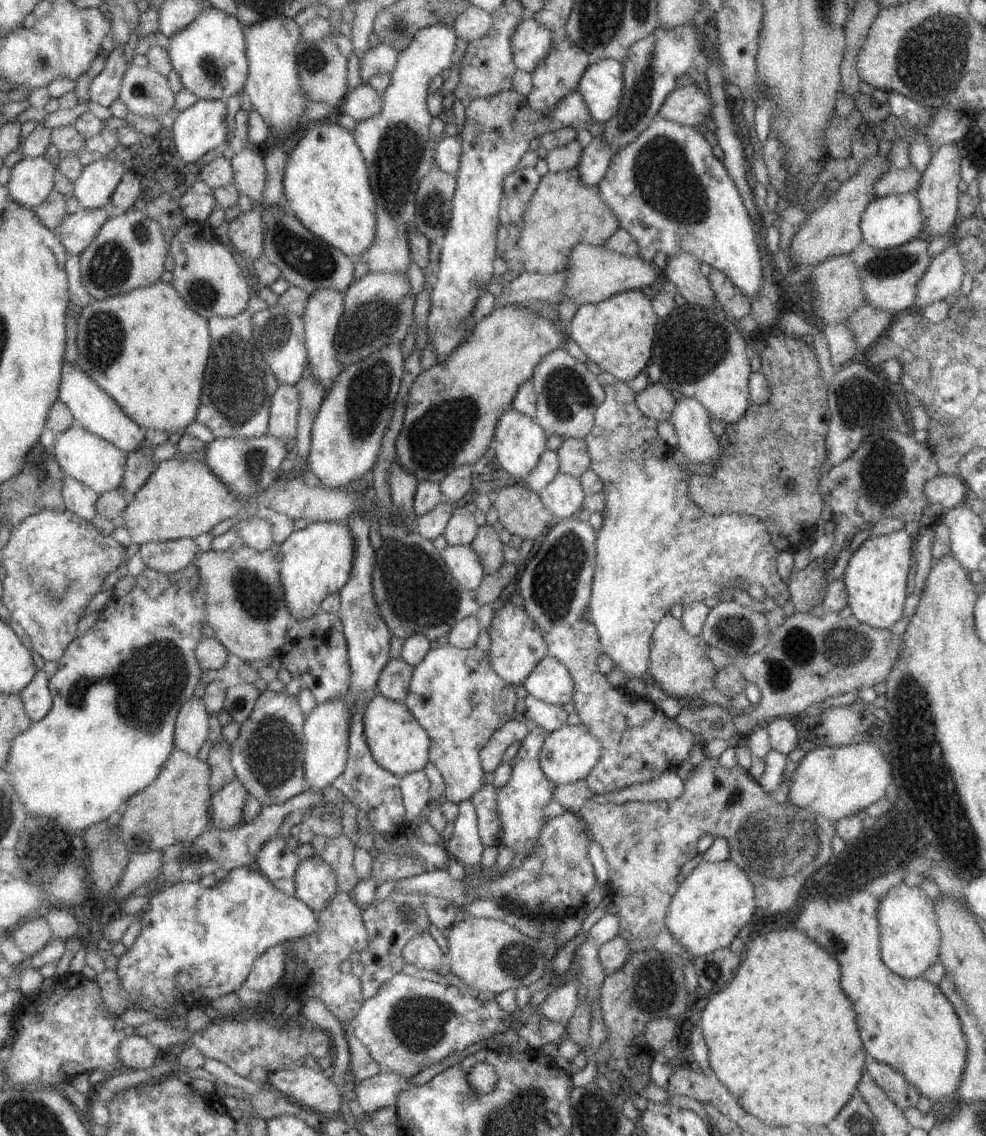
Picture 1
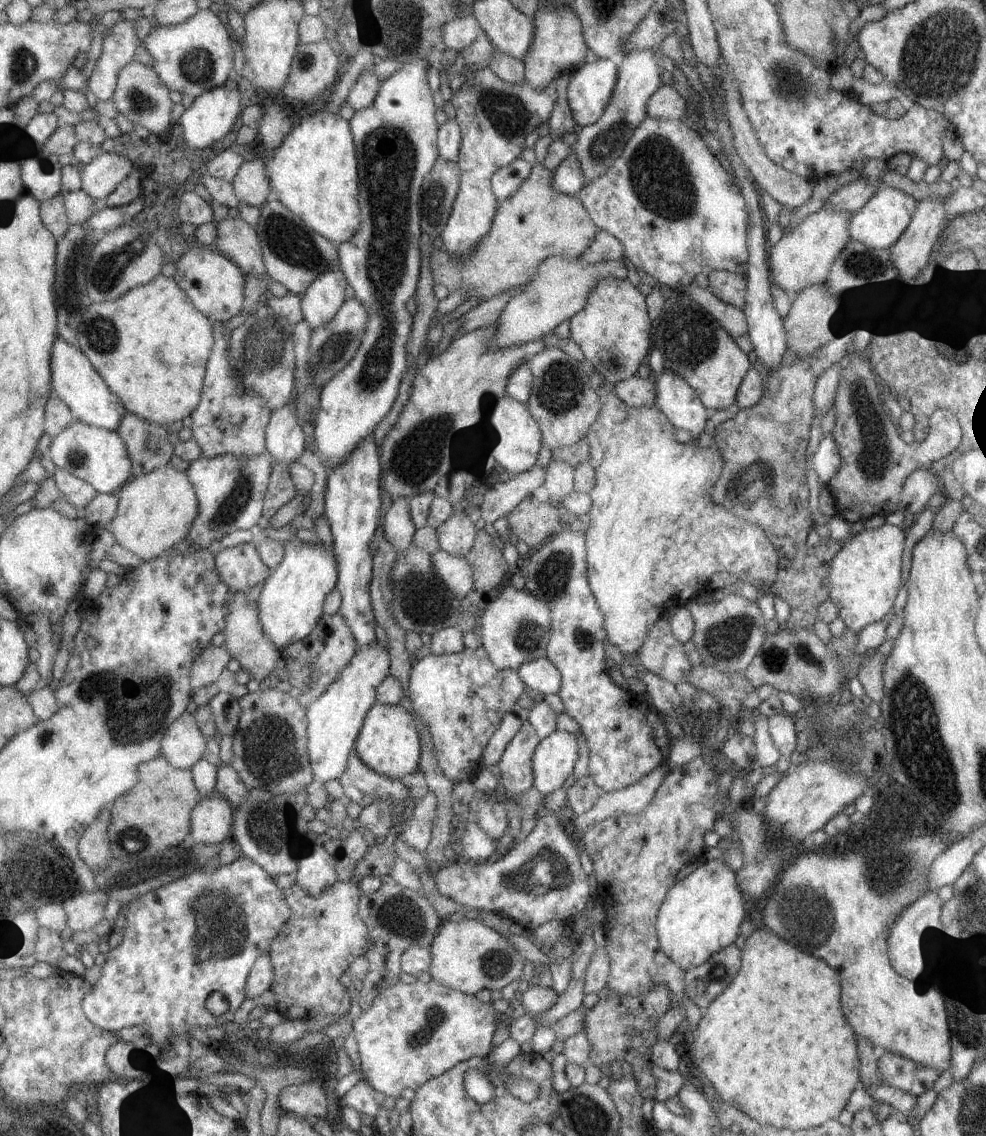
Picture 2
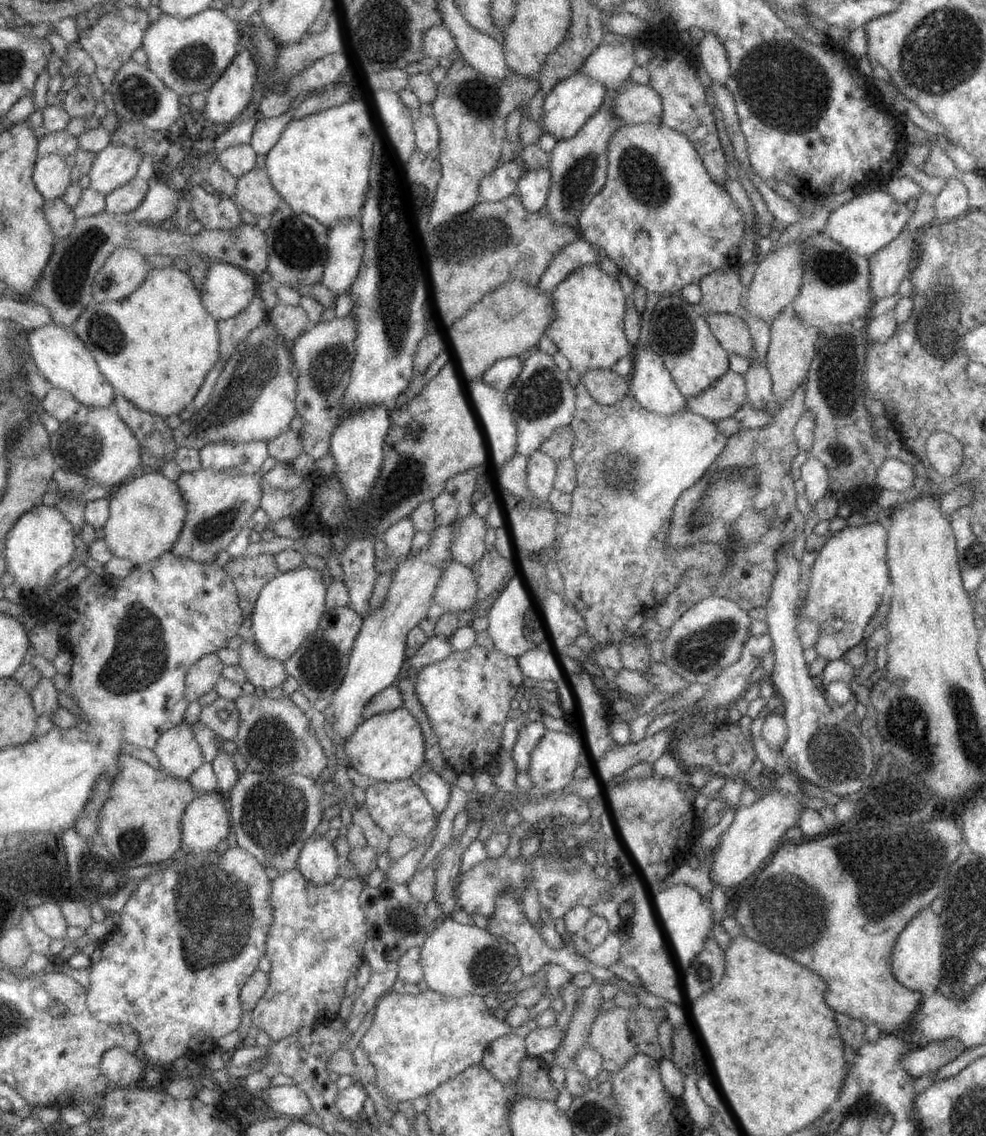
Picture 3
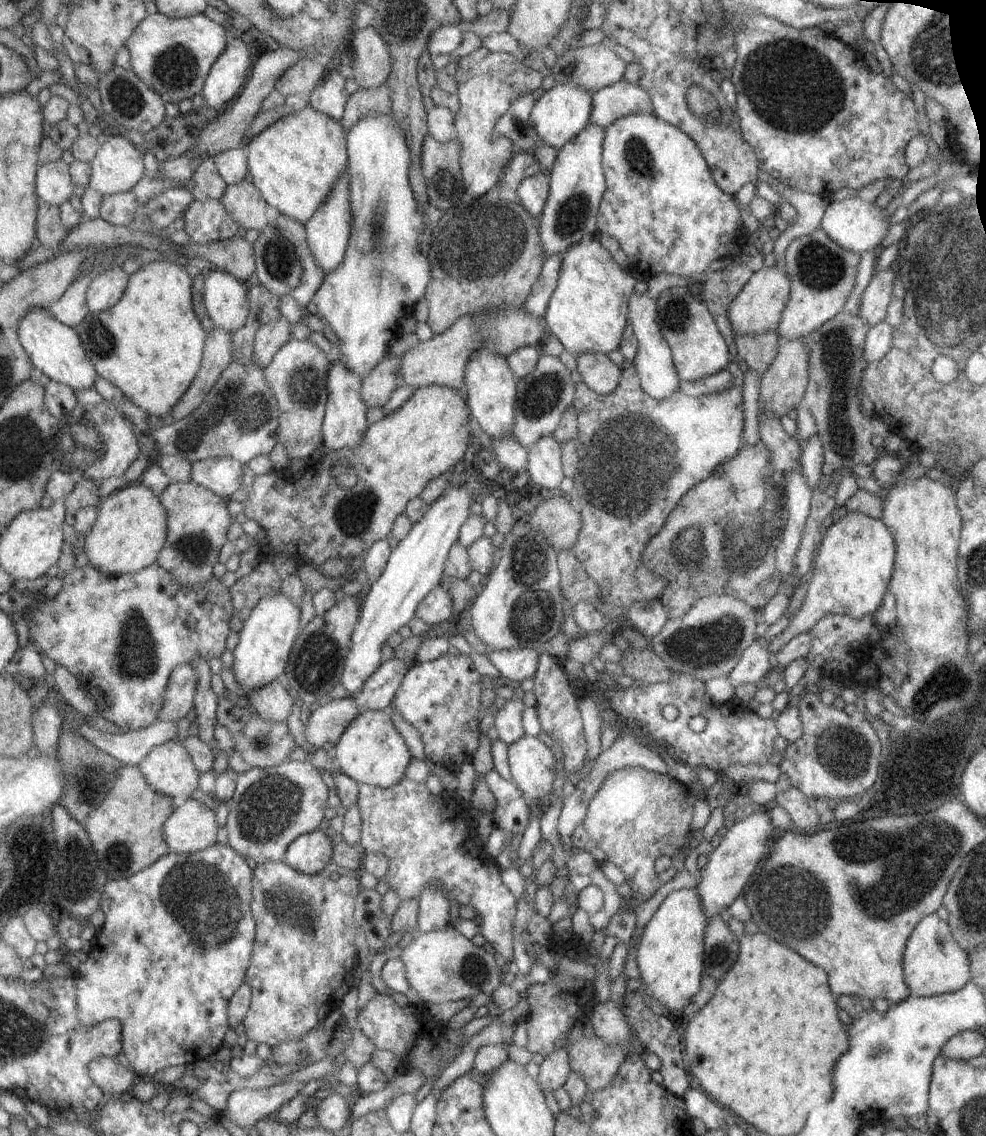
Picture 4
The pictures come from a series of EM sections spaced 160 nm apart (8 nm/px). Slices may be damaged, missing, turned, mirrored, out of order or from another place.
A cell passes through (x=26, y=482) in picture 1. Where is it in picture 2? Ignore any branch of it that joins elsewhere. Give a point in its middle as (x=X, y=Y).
(x=50, y=496)

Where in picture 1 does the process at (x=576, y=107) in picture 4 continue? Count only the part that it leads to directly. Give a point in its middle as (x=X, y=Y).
(x=601, y=88)

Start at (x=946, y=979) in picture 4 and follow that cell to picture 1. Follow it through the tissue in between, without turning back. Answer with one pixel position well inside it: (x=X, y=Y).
(x=909, y=935)

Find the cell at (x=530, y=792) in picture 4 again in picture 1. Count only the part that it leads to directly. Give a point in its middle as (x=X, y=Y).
(x=569, y=754)

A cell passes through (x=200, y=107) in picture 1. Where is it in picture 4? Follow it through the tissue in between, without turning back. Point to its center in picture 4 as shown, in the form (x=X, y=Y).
(x=229, y=77)

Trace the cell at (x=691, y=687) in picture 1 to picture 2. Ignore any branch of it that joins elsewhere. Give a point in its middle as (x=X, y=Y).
(x=662, y=655)

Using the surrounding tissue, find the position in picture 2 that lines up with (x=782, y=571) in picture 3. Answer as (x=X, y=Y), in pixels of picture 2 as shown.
(x=792, y=568)

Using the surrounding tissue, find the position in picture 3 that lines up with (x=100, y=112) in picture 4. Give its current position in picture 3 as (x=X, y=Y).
(x=104, y=111)

